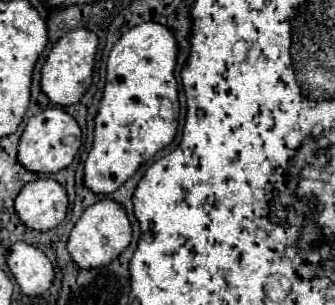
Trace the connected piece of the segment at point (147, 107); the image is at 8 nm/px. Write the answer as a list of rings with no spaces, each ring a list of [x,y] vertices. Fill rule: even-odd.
[[[160,24],[134,26],[114,44],[106,62],[106,86],[94,118],[94,148],[84,162],[84,186],[94,194],[112,194],[140,164],[168,146],[177,132],[177,114],[172,102],[178,100],[174,78],[176,40]]]

